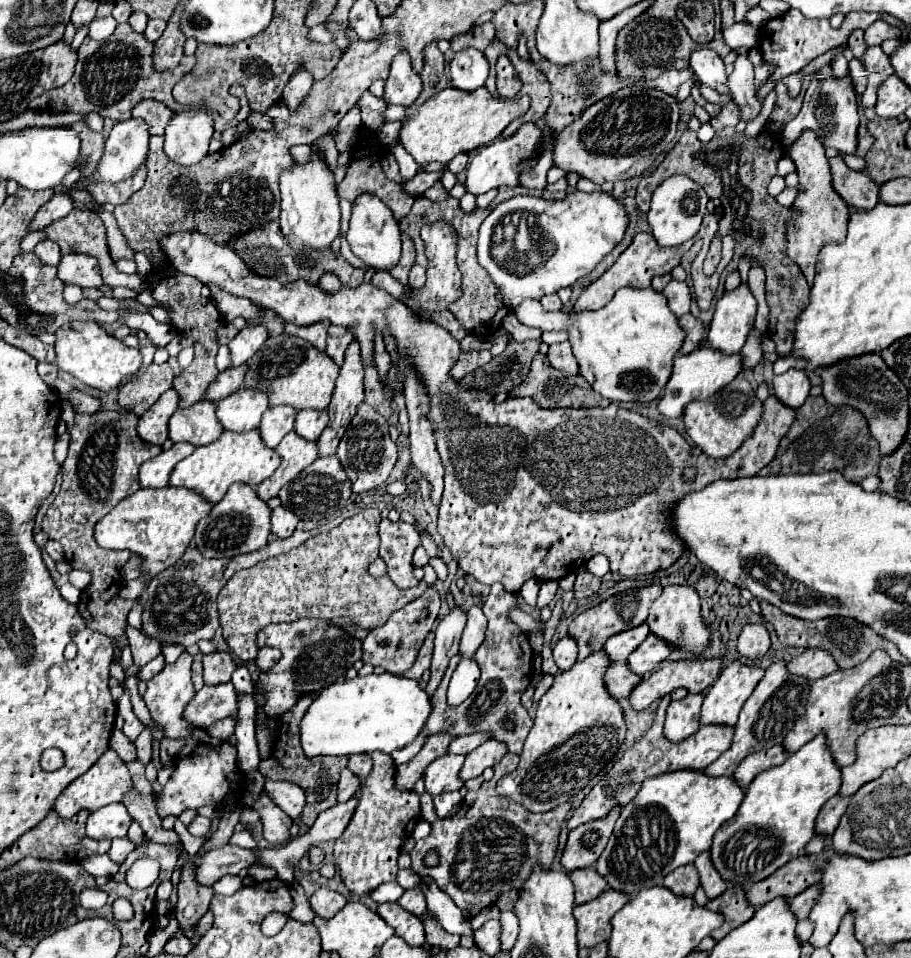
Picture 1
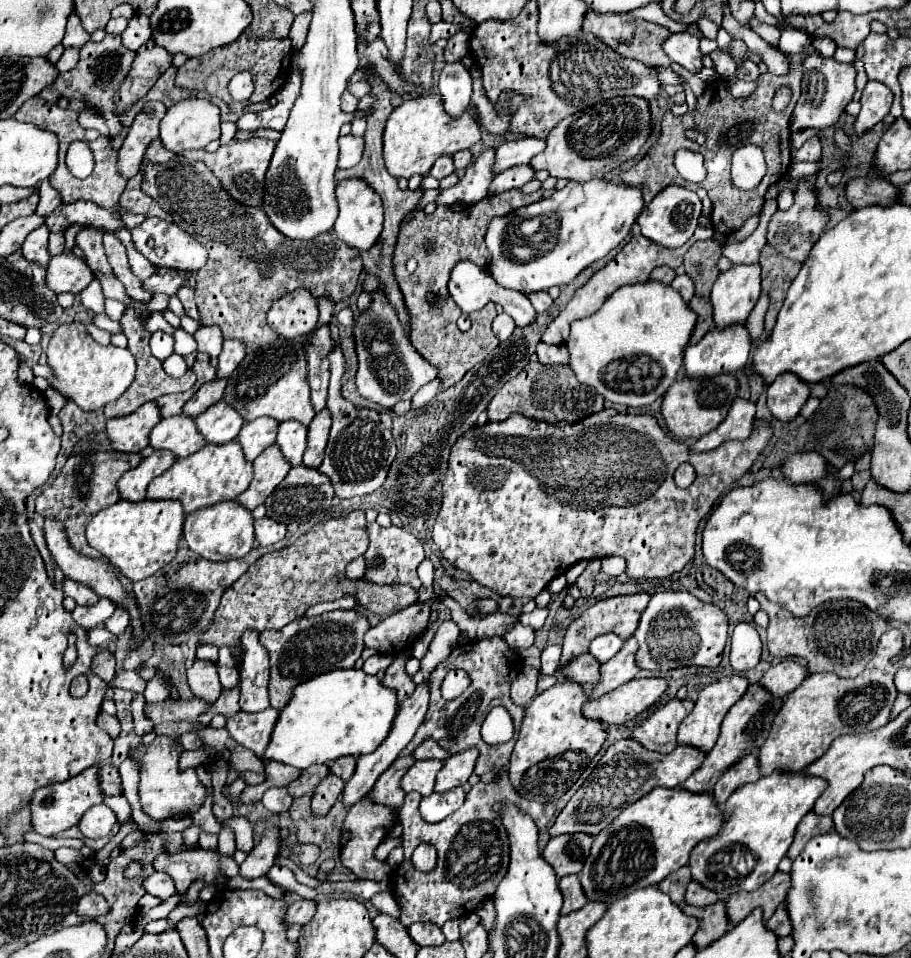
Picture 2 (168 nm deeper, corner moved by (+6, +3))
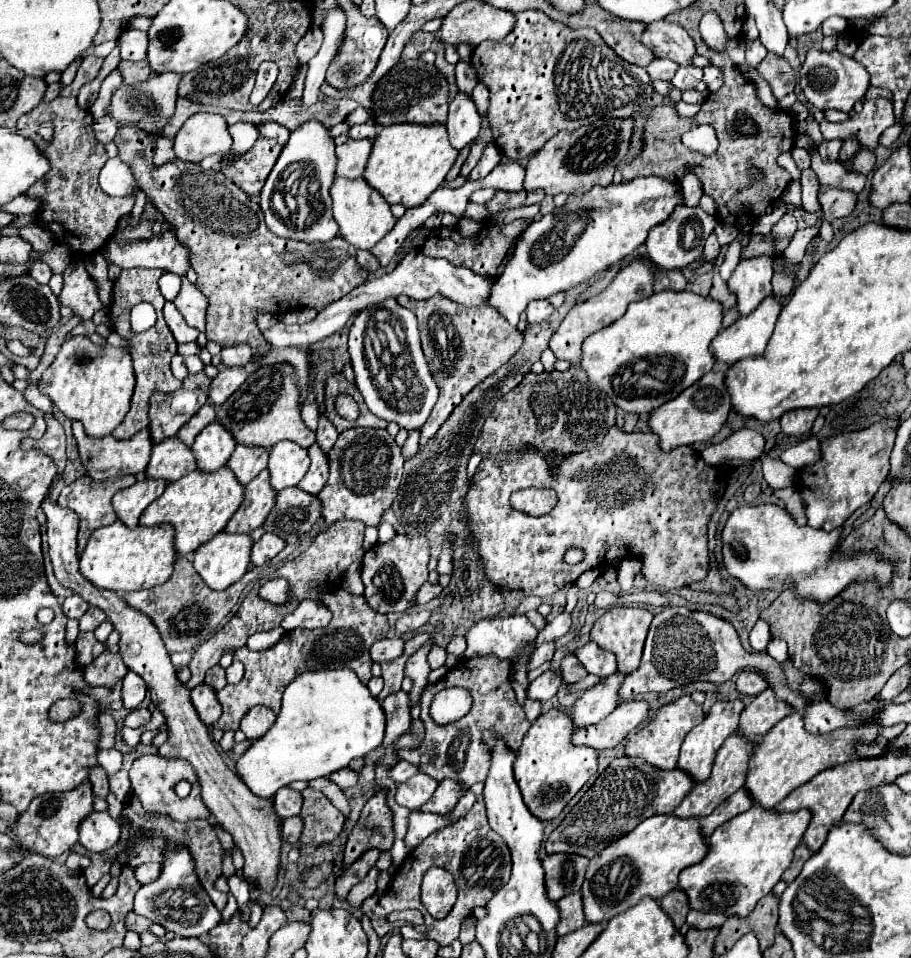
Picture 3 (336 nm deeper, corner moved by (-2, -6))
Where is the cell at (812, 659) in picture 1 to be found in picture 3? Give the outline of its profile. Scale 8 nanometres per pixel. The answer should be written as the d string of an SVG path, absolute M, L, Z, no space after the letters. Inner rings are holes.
M768 688L760 696L756 696L740 714L740 726L738 732L754 742L762 738L776 722L786 718L790 714L790 706L784 702L778 702L774 698L774 692Z

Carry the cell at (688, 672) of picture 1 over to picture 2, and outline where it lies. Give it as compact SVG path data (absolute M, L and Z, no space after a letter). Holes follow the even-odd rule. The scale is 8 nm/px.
M642 677L632 679L620 689L606 693L598 699L588 699L584 703L584 717L600 719L604 725L626 723L654 705L660 695L668 689L668 681L662 677Z

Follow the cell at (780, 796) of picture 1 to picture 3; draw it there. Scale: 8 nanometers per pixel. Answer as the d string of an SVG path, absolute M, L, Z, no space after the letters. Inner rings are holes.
M752 806L748 812L716 828L708 838L706 858L682 870L678 878L678 888L686 892L690 908L746 918L754 910L756 902L772 892L782 872L790 866L810 818L812 814L808 810L778 814L774 810Z

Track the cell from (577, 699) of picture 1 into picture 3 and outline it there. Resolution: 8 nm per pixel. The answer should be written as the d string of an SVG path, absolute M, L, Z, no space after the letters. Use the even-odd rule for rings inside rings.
M550 710L532 722L514 760L514 778L522 790L524 802L542 822L556 818L598 768L598 752L588 746L574 746L570 742L572 732L574 724L570 714Z

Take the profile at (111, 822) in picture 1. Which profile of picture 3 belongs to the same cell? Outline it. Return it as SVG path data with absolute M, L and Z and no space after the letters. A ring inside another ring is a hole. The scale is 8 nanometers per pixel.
M92 812L78 828L78 842L92 854L106 852L120 838L120 824L108 812Z

